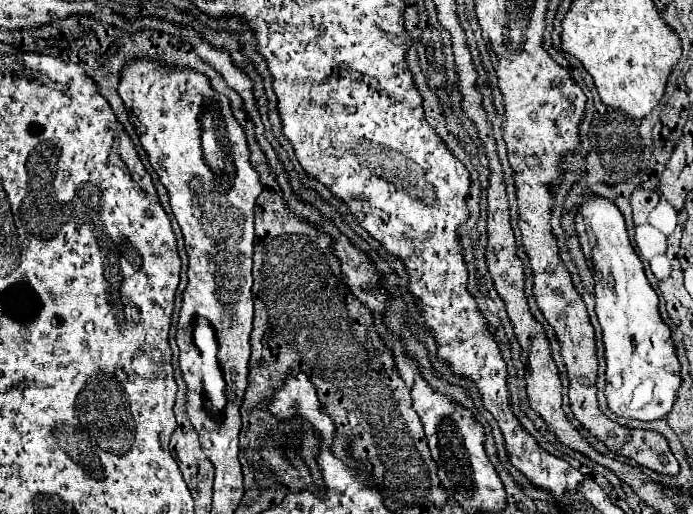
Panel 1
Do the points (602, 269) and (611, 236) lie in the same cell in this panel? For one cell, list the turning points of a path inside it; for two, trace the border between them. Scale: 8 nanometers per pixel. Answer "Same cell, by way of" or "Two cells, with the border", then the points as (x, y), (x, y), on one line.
Same cell, by way of (606, 252)

